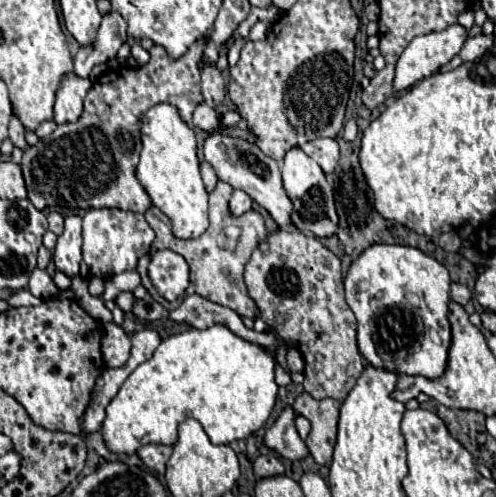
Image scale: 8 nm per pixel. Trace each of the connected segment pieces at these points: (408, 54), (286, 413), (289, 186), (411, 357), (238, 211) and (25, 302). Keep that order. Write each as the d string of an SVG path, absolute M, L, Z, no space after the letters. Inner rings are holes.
M453 24L441 32L431 32L425 36L417 36L409 42L409 46L405 48L405 52L399 56L397 66L395 66L395 80L393 80L393 90L395 92L403 92L407 88L411 88L415 82L435 74L443 64L447 64L463 46L463 42L467 40L467 30L459 24Z
M287 406L275 420L275 424L265 432L263 442L265 446L269 446L271 450L289 460L301 460L309 454L305 442L299 438L295 430L295 412L291 406Z
M291 148L285 154L285 162L281 168L283 184L287 196L293 200L293 224L303 234L313 234L317 238L333 236L337 232L337 212L333 202L333 188L325 180L321 166L311 160L301 148Z
M373 244L367 248L345 276L345 300L357 318L357 344L365 362L387 372L425 376L429 380L441 378L451 348L451 324L447 320L449 284L447 268L417 248L399 244Z
M233 190L233 196L229 200L229 212L231 212L231 216L241 216L247 210L251 210L251 206L253 206L253 200L249 200L249 196L245 192Z
M21 290L15 296L11 296L9 302L11 302L11 306L35 306L35 304L39 304L43 300L41 298L35 298L29 290Z

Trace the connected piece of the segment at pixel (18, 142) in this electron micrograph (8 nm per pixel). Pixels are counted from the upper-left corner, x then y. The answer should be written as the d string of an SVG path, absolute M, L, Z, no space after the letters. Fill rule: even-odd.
M17 116L11 118L11 124L9 124L9 140L13 142L13 146L25 150L27 148L27 142L25 142L25 128L21 128L21 122L17 120Z

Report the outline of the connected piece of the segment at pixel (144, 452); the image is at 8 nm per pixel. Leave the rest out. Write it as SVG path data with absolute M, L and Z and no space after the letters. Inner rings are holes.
M147 444L147 446L143 446L137 454L139 454L139 458L143 460L143 464L145 464L149 470L157 472L159 476L163 476L163 474L165 474L165 464L167 464L167 460L169 460L169 456L171 456L171 446Z

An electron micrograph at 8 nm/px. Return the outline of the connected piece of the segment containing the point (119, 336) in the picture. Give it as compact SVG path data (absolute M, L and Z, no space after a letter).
M105 324L103 330L105 334L101 340L101 352L103 352L105 364L111 368L117 368L125 364L125 360L129 358L129 350L131 350L129 336L117 324Z

